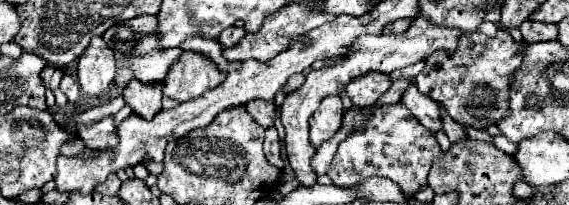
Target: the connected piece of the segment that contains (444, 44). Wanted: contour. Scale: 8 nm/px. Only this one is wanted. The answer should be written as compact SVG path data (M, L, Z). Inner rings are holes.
M416 17L416 21L412 21L410 25L410 35L408 33L388 33L388 35L362 35L358 37L352 53L338 57L338 61L330 67L312 71L306 75L304 85L290 93L286 97L286 101L282 103L282 125L286 129L286 151L288 151L288 159L292 169L296 171L296 177L300 179L300 185L310 187L316 183L316 173L310 167L310 159L314 157L316 149L310 145L308 139L308 119L314 113L314 109L318 109L318 101L322 101L322 97L326 95L338 95L348 81L352 81L354 77L378 71L378 73L392 73L396 69L404 69L408 65L414 65L416 61L426 59L430 53L434 51L444 51L444 53L452 53L458 45L458 39L464 33L458 33L458 29L446 29L446 25L434 25L428 17Z

